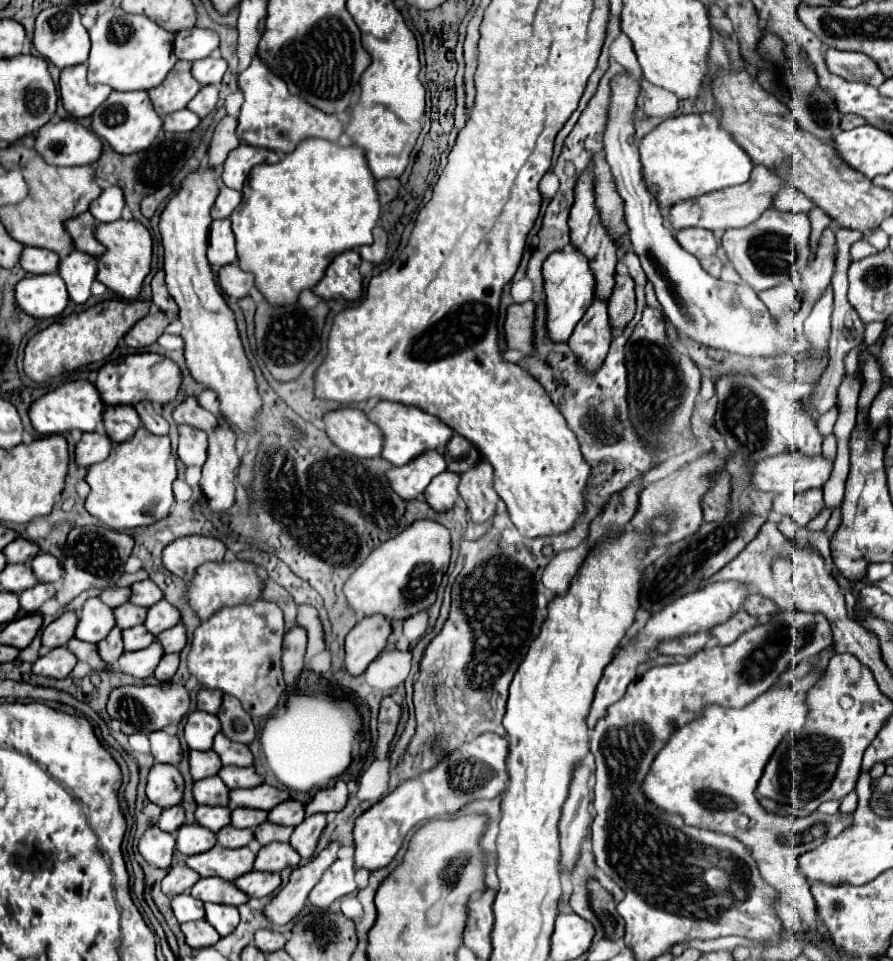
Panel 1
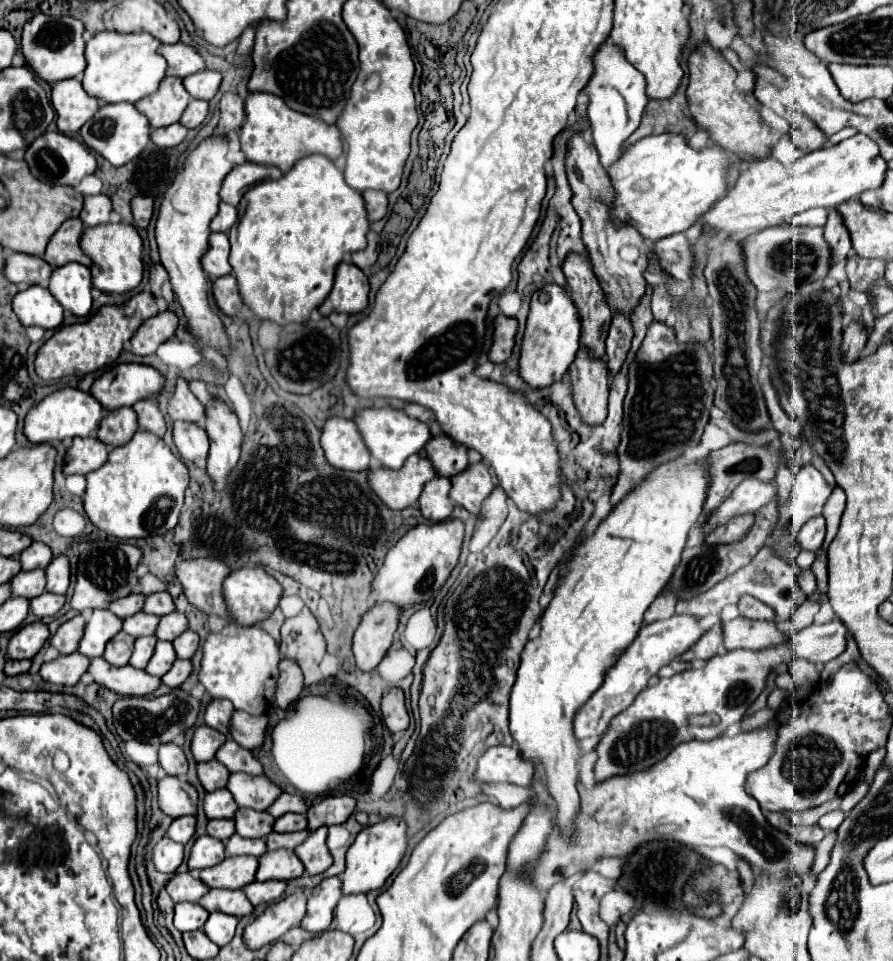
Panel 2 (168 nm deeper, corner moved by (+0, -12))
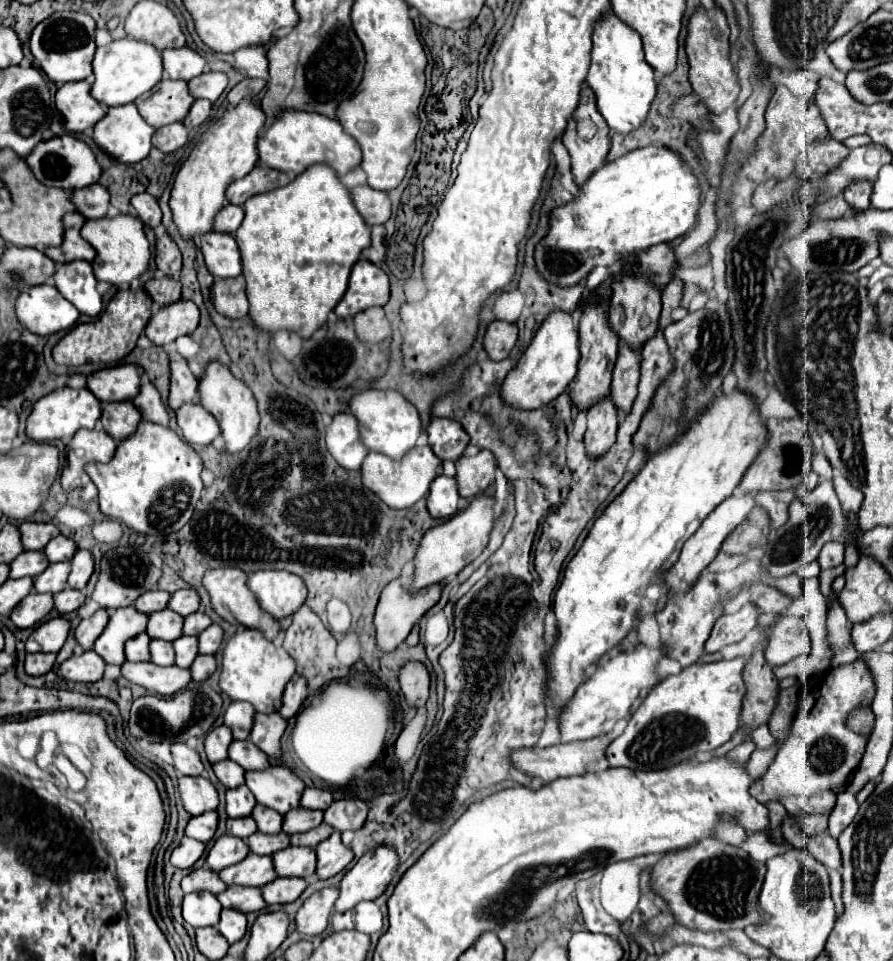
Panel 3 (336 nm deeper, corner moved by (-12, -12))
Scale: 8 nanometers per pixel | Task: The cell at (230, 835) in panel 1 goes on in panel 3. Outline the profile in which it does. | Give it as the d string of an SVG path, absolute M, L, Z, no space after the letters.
M255 832L247 838L247 846L253 854L275 854L289 846L289 836L285 832L279 832L275 836Z

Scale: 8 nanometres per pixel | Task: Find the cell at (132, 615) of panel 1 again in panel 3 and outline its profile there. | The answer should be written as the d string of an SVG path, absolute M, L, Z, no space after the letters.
M169 608L149 614L149 624L147 624L149 638L163 638L171 642L181 636L181 628L183 628L183 618L171 612Z

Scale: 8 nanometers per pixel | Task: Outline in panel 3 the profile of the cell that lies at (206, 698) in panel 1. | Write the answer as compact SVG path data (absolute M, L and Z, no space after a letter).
M231 702L229 708L225 710L223 724L233 730L235 740L247 740L253 724L253 714L255 714L255 708L251 708L251 704Z

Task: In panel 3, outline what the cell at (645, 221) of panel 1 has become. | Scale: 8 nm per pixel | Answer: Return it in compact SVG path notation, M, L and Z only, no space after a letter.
M613 12L603 18L605 20L599 20L593 32L593 52L587 84L597 98L597 108L605 118L609 130L627 134L647 120L651 102L655 100L657 82L653 68L643 58L639 34L635 30L629 30L621 20L615 20Z

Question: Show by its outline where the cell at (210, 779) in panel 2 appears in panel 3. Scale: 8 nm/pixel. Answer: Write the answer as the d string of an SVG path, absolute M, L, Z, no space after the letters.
M233 760L217 762L217 764L213 766L213 770L215 770L215 776L219 778L219 782L221 782L225 788L237 788L237 786L241 786L241 784L245 782L245 778L243 778L245 770L243 770L239 764L235 764Z

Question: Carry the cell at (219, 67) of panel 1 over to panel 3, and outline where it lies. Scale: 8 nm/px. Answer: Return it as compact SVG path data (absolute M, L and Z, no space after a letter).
M205 72L203 76L189 80L189 92L193 98L205 98L209 102L215 102L225 90L227 82L229 78L223 72Z

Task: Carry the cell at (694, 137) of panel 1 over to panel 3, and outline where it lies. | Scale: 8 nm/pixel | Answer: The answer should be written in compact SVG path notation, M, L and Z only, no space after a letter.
M661 144L637 148L613 162L607 162L581 186L581 194L571 204L555 208L551 212L549 236L541 240L539 246L535 248L537 268L553 284L567 284L567 286L577 284L597 264L611 266L625 256L633 256L649 246L671 242L683 236L687 230L695 226L699 206L701 206L699 180L681 154Z

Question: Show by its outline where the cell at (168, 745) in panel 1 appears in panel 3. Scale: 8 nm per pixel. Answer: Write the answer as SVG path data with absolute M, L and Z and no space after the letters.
M175 742L171 746L171 754L173 754L173 766L179 774L185 776L201 776L203 774L203 764L199 760L199 754L191 748L187 748L187 744Z

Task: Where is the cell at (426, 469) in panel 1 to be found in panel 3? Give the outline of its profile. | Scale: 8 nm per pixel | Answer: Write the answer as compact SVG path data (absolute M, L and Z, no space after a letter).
M429 446L413 448L403 460L391 460L379 452L369 452L363 462L363 482L391 508L411 508L415 502L427 496L429 484L443 472L441 460L431 452Z

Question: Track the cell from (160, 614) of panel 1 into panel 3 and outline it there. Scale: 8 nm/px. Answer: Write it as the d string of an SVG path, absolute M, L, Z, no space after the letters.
M201 610L185 616L185 622L183 622L183 634L185 636L197 636L199 632L203 632L207 626L211 626L211 618L205 616Z

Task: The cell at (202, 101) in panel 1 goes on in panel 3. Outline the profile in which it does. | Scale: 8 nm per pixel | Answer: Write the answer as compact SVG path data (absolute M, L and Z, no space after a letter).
M195 100L187 118L185 118L185 124L189 122L191 126L201 126L211 114L211 102L209 100Z

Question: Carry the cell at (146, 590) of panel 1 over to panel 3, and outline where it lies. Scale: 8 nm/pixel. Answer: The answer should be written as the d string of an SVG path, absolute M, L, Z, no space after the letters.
M193 588L177 590L177 592L171 594L171 600L169 600L167 608L181 614L181 616L189 616L189 614L199 610L199 596Z

